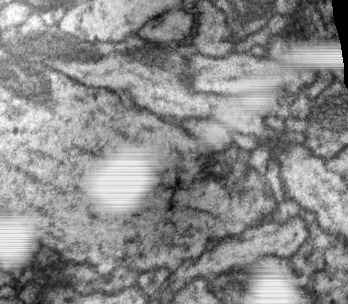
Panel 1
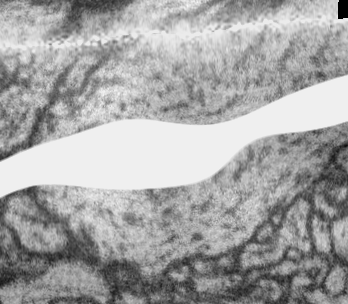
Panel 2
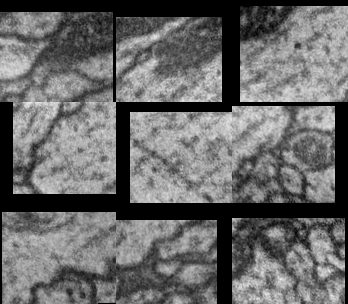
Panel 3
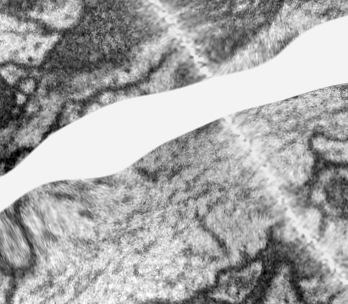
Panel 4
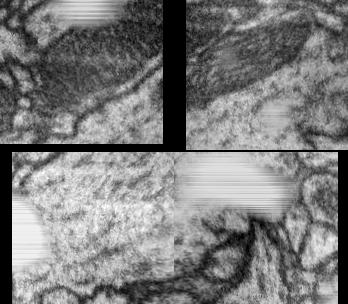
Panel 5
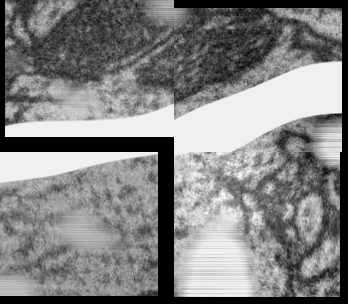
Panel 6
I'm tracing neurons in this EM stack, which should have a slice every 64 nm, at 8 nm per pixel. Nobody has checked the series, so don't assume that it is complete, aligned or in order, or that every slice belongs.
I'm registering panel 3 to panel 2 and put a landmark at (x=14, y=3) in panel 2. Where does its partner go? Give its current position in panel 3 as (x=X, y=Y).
(x=6, y=40)

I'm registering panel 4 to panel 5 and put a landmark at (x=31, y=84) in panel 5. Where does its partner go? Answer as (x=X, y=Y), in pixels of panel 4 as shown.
(x=33, y=77)

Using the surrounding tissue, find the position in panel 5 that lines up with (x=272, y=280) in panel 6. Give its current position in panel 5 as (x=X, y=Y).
(x=274, y=277)

